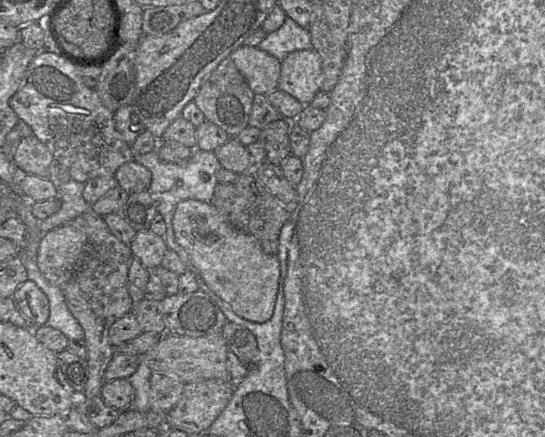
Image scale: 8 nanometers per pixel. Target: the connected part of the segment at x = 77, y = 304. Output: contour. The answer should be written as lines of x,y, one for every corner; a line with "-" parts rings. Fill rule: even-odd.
90,208
70,221
69,225
83,232
89,242
87,255
81,260
81,267
61,286
61,290
69,311
84,331
88,379
82,396
92,398
100,396
105,371
115,355
109,340
109,329
135,306
128,291
128,272
135,258
130,245
114,236
104,217

